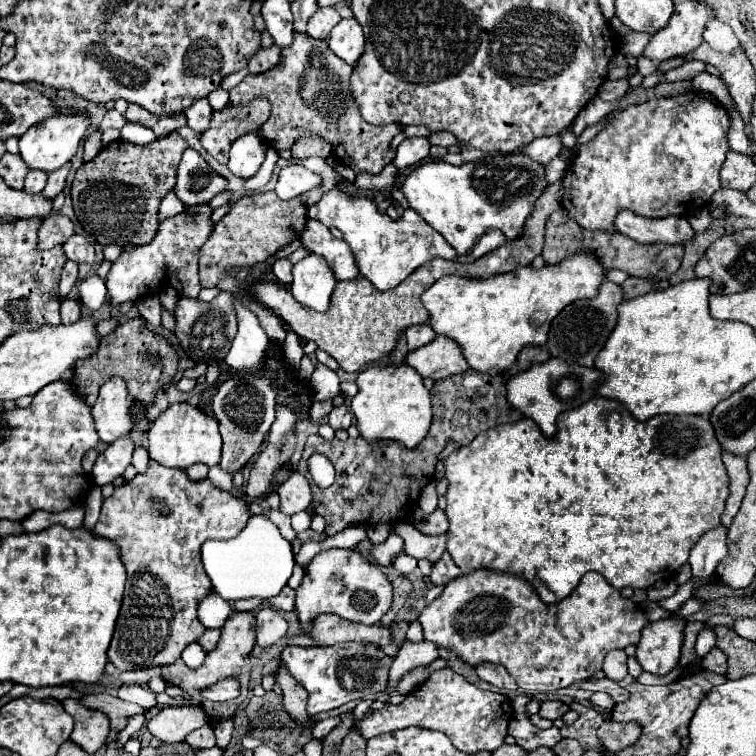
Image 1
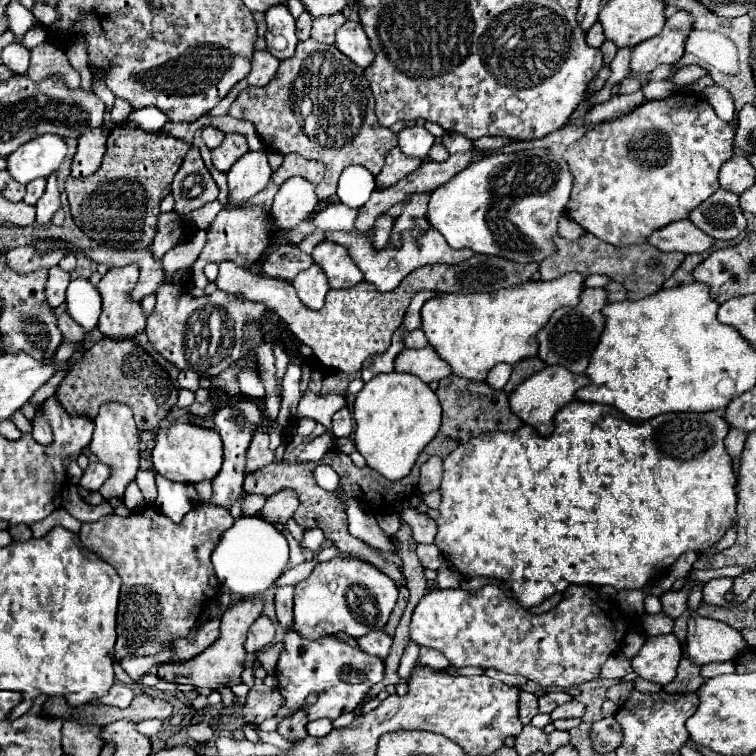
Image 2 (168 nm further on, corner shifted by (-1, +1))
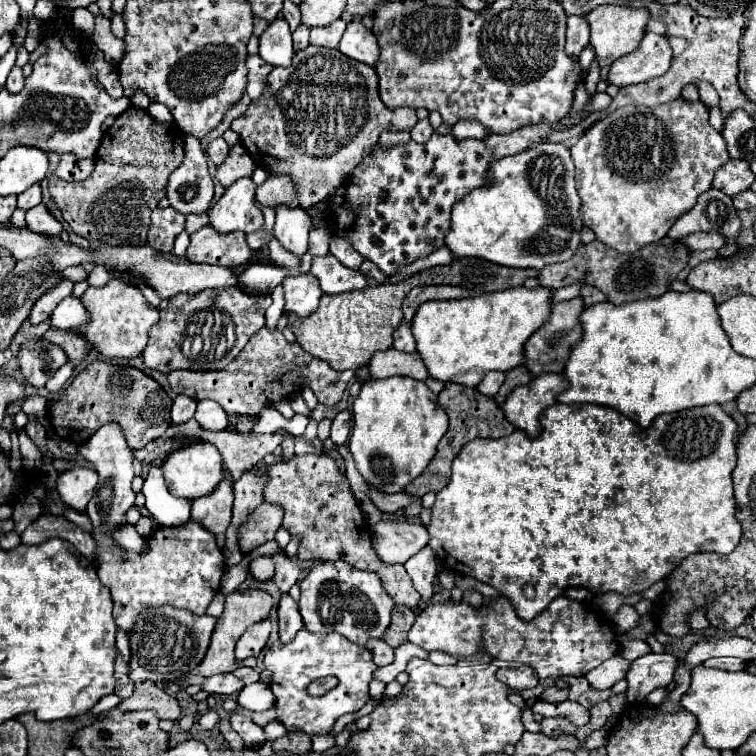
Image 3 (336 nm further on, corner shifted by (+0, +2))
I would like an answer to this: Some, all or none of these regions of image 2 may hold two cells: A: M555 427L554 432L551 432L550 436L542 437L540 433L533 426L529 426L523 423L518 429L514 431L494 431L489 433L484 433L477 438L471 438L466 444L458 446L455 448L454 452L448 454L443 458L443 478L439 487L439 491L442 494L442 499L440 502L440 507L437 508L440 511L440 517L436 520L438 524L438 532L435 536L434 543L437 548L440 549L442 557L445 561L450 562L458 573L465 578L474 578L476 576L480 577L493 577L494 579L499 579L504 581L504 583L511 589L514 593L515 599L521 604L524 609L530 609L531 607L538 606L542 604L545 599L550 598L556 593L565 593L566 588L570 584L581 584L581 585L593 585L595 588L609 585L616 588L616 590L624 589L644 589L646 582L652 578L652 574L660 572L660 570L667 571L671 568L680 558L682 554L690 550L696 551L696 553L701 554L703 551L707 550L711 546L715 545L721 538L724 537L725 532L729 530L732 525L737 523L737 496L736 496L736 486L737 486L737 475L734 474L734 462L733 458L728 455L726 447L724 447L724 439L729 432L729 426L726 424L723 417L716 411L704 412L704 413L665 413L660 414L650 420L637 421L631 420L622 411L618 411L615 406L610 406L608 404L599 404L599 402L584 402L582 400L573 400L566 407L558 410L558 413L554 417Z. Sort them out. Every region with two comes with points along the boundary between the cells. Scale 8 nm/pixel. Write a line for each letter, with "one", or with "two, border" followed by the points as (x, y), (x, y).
A: one

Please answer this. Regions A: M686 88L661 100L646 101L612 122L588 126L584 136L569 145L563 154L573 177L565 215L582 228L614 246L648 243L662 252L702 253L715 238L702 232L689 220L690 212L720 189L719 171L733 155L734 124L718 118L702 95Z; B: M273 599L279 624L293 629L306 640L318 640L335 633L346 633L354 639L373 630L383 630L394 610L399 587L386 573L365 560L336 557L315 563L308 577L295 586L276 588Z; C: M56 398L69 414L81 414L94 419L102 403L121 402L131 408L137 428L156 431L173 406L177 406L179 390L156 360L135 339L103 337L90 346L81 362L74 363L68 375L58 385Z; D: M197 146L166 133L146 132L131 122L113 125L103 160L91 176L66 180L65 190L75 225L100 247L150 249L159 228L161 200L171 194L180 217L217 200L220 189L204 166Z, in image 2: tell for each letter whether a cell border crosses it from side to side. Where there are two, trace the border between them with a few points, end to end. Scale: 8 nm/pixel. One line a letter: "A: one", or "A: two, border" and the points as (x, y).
A: two, border (688, 219), (679, 219), (659, 227), (645, 238), (645, 242)
B: two, border (293, 586), (292, 607), (291, 628)
C: one
D: two, border (191, 145), (173, 175), (170, 184), (171, 193)

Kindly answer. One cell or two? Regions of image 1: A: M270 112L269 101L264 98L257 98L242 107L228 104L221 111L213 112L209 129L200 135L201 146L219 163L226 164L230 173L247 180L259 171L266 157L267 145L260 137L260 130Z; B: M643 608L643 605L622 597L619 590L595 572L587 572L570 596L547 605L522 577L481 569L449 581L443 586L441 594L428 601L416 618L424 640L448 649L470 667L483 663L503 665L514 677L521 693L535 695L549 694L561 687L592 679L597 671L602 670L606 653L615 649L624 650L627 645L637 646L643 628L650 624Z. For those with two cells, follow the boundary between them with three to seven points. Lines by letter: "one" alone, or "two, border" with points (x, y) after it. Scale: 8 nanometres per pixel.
A: two, border (259, 132), (253, 130), (242, 134), (230, 146), (226, 164)
B: one

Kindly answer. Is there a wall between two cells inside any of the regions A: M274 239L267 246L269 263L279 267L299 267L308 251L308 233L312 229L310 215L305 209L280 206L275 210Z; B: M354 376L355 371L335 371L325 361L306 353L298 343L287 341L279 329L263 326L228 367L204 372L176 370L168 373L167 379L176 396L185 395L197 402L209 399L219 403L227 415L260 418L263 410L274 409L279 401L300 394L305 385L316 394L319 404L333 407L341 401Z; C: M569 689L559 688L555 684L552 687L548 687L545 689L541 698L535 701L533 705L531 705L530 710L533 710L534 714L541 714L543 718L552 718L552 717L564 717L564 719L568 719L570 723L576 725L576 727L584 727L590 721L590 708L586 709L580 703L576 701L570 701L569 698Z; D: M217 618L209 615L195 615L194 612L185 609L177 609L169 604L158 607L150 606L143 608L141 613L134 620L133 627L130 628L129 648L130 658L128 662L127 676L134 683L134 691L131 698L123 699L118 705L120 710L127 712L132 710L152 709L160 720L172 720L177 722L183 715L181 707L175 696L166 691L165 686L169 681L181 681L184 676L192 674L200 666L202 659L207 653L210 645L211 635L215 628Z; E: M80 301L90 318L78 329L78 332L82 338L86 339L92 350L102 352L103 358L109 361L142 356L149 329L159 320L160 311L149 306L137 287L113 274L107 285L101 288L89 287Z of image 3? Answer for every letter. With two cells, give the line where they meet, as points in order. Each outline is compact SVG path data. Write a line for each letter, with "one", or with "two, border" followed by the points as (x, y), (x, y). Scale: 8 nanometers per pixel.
A: two, border (274, 239), (287, 249), (300, 258)
B: one
C: two, border (567, 698), (556, 702), (539, 699)
D: two, border (134, 684), (149, 681), (162, 686)
E: one

